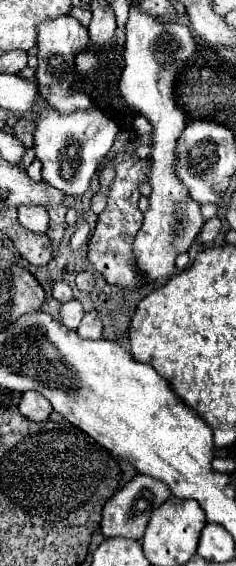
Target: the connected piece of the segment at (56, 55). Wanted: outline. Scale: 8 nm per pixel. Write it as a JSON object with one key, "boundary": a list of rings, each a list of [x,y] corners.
{"boundary":[[[62,16],[56,20],[46,20],[40,24],[40,36],[38,36],[38,68],[36,68],[36,80],[40,86],[40,94],[46,102],[52,102],[54,108],[60,112],[74,112],[92,108],[92,102],[86,94],[78,92],[74,88],[74,80],[78,76],[76,70],[76,56],[84,52],[90,44],[88,30],[72,16]]]}

